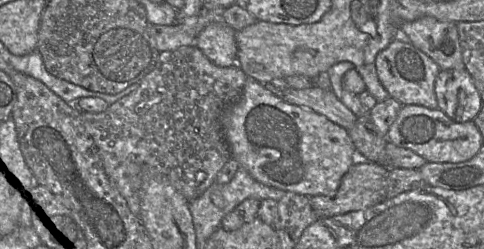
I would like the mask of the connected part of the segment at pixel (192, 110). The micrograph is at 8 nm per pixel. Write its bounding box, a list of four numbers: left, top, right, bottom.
[82,45,247,217]

